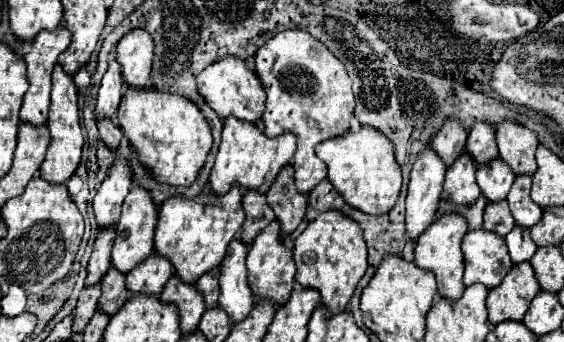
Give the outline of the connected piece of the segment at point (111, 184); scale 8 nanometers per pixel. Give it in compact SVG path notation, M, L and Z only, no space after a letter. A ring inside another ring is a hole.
M116 159L116 165L110 169L110 175L104 179L104 183L100 185L100 189L92 201L98 229L116 227L116 221L120 219L122 203L124 203L130 187L132 187L130 167L126 165L126 161Z

